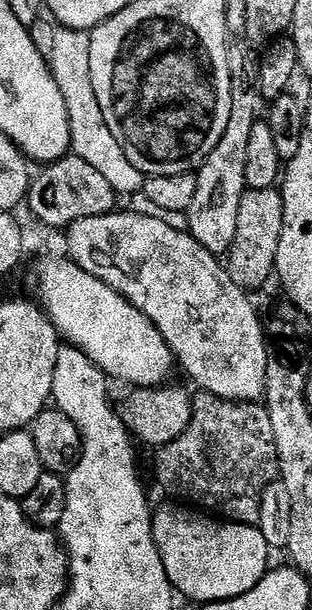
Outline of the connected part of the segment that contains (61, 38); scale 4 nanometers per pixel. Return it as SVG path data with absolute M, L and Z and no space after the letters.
M54 28L53 38L47 45L49 70L66 104L69 120L69 141L72 154L86 161L99 172L116 194L130 197L145 188L146 176L123 153L118 140L111 135L103 119L103 107L95 99L95 87L91 87L91 39L84 29Z

